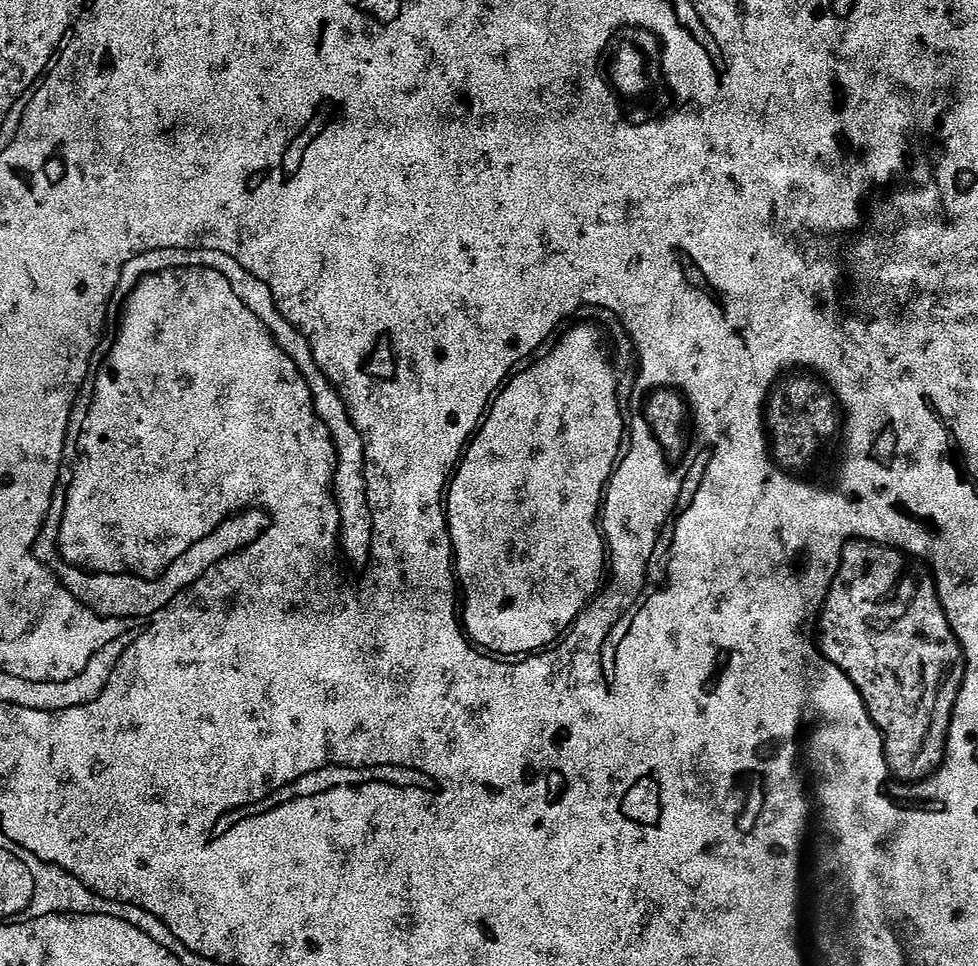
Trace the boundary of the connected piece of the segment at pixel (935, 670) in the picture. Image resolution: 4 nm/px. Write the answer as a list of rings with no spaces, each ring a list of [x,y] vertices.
[[[850,542],[848,552],[836,562],[835,567],[831,568],[827,579],[826,587],[826,614],[822,614],[822,630],[814,632],[814,644],[836,664],[836,670],[844,672],[844,678],[850,679],[850,683],[860,692],[863,711],[870,719],[876,723],[878,731],[884,735],[882,740],[882,754],[887,760],[889,767],[894,766],[894,770],[904,776],[904,778],[918,778],[926,774],[938,760],[944,760],[946,756],[946,720],[948,712],[952,706],[952,698],[958,692],[958,686],[962,686],[962,674],[960,674],[960,654],[956,648],[956,642],[952,640],[952,634],[944,622],[944,616],[940,612],[940,606],[936,602],[932,584],[928,578],[904,560],[900,560],[896,554],[888,550],[880,550],[879,546],[874,546],[874,542],[865,544],[855,544]]]

